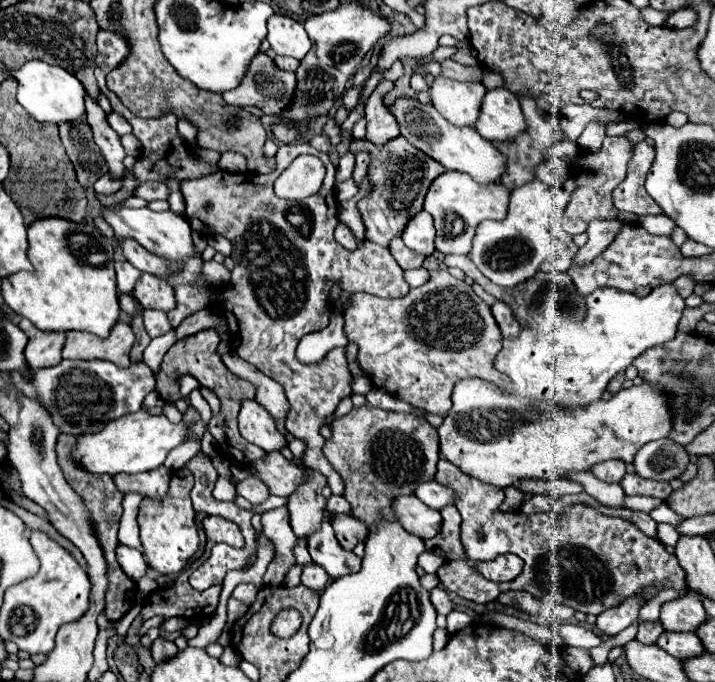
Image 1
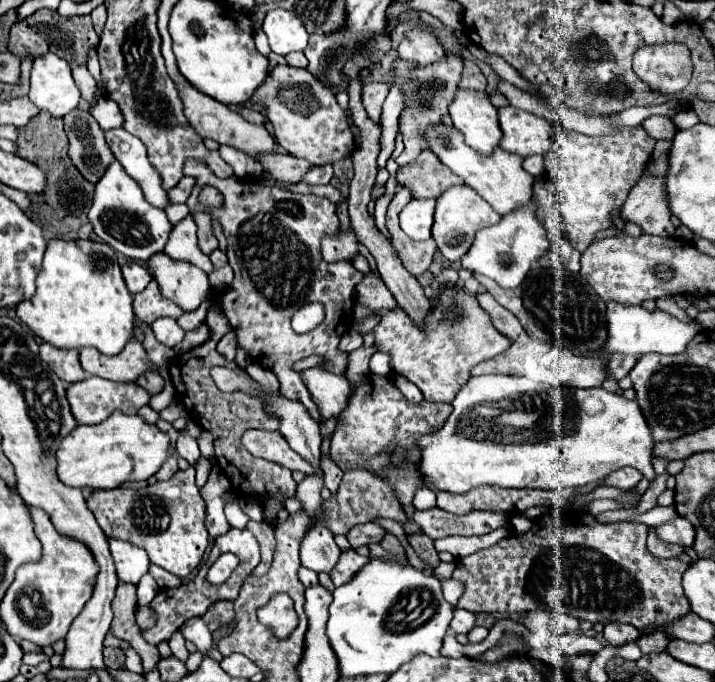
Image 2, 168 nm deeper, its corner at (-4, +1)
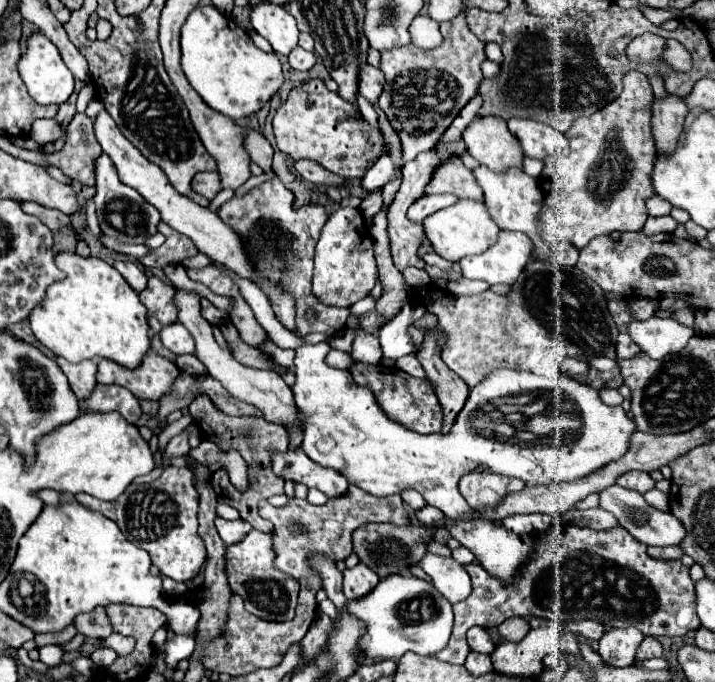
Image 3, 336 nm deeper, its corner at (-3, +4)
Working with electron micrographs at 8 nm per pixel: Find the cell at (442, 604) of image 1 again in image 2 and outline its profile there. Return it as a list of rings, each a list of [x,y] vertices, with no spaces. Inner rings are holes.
[[[456,608],[456,610],[454,610],[454,620],[452,620],[450,628],[452,628],[456,634],[468,634],[468,632],[474,628],[474,622],[476,622],[476,616],[474,616],[472,612]]]

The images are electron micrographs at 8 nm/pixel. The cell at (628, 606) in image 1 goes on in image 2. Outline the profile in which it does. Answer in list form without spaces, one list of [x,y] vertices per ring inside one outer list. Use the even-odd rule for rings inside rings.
[[[608,624],[604,628],[604,638],[610,646],[620,648],[620,646],[626,646],[630,642],[636,642],[640,638],[640,632],[628,624]]]

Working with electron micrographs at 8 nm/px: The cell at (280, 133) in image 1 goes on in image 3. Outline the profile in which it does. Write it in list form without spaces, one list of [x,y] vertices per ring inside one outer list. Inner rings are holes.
[[[309,79],[299,87],[293,87],[289,97],[277,109],[273,117],[273,131],[277,147],[293,159],[313,159],[327,171],[345,179],[363,177],[371,167],[371,159],[377,159],[383,151],[385,139],[379,129],[355,119],[351,103],[325,87],[321,79]]]

